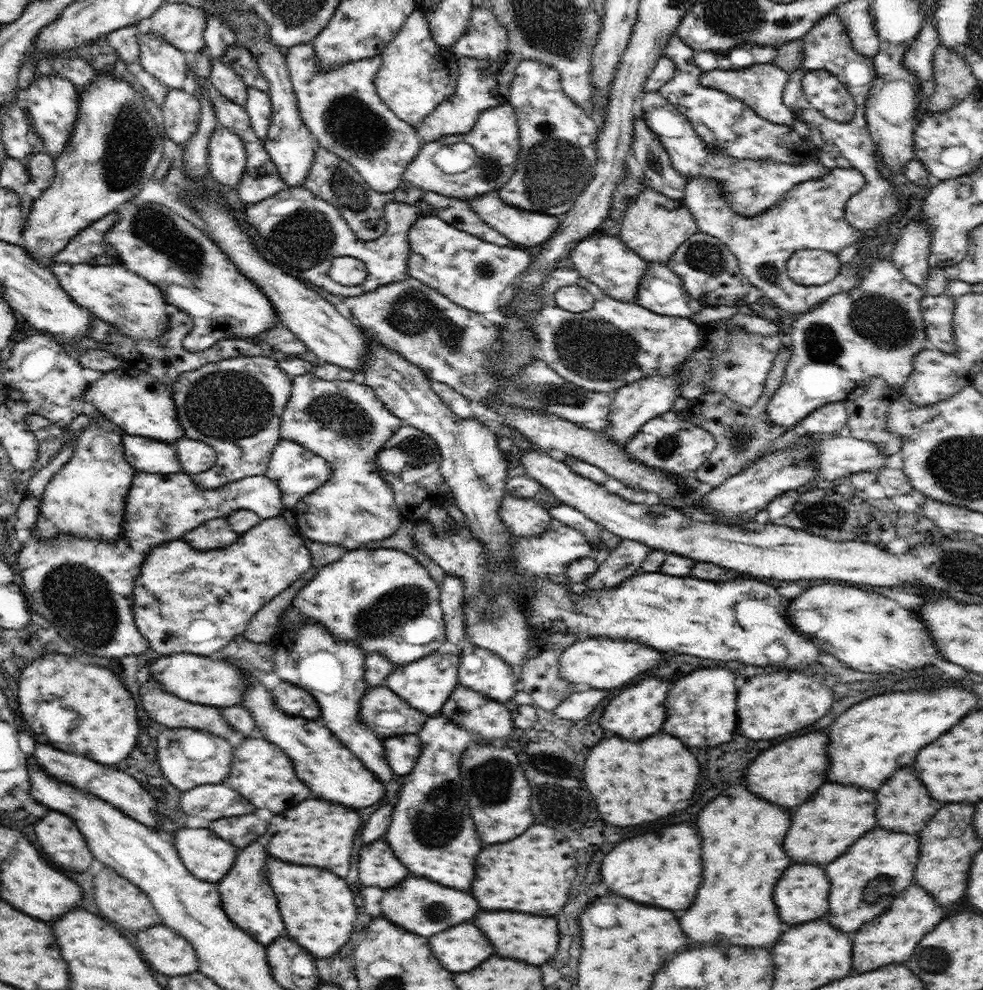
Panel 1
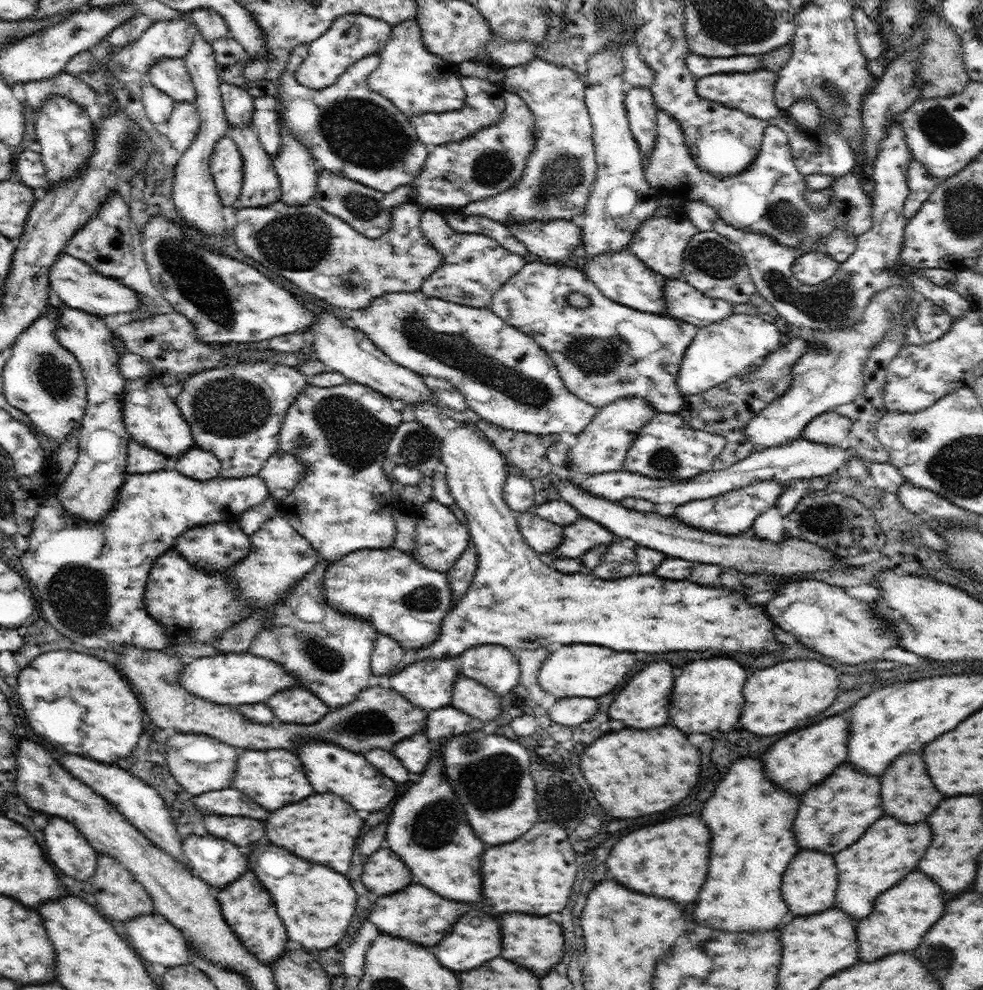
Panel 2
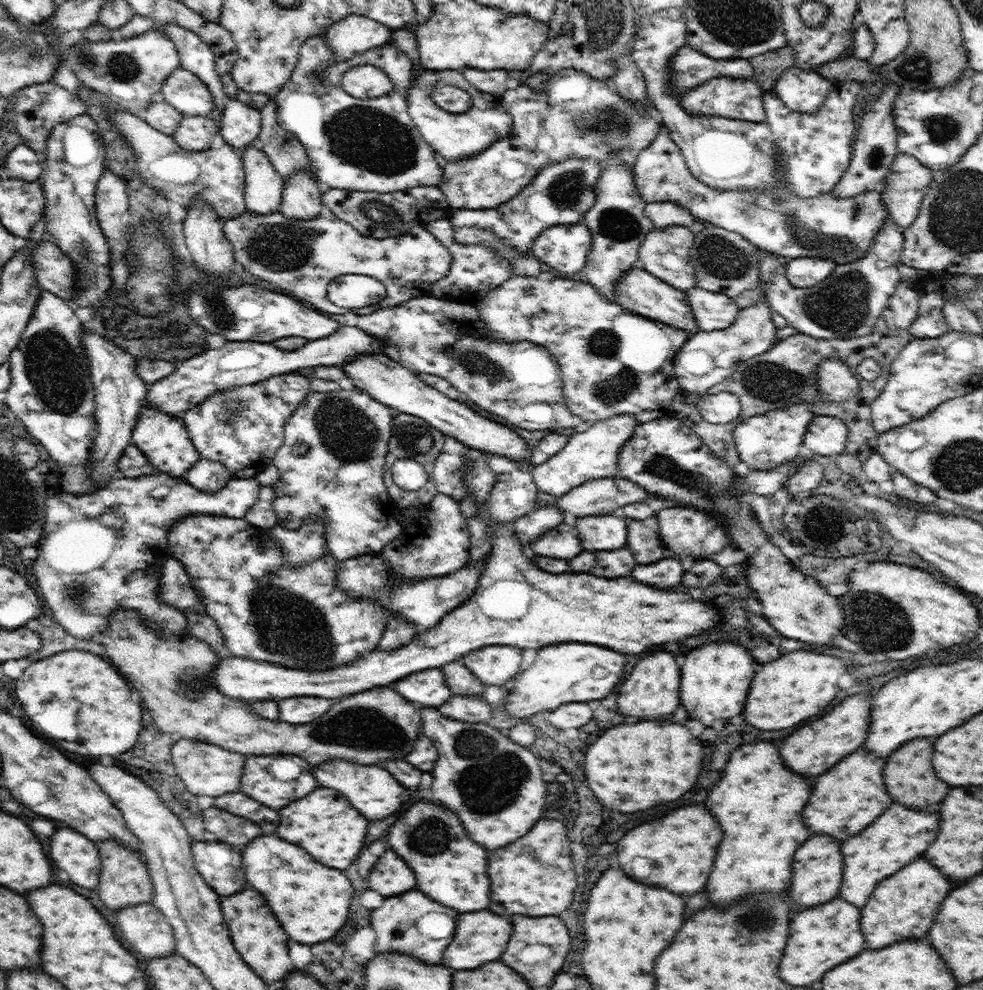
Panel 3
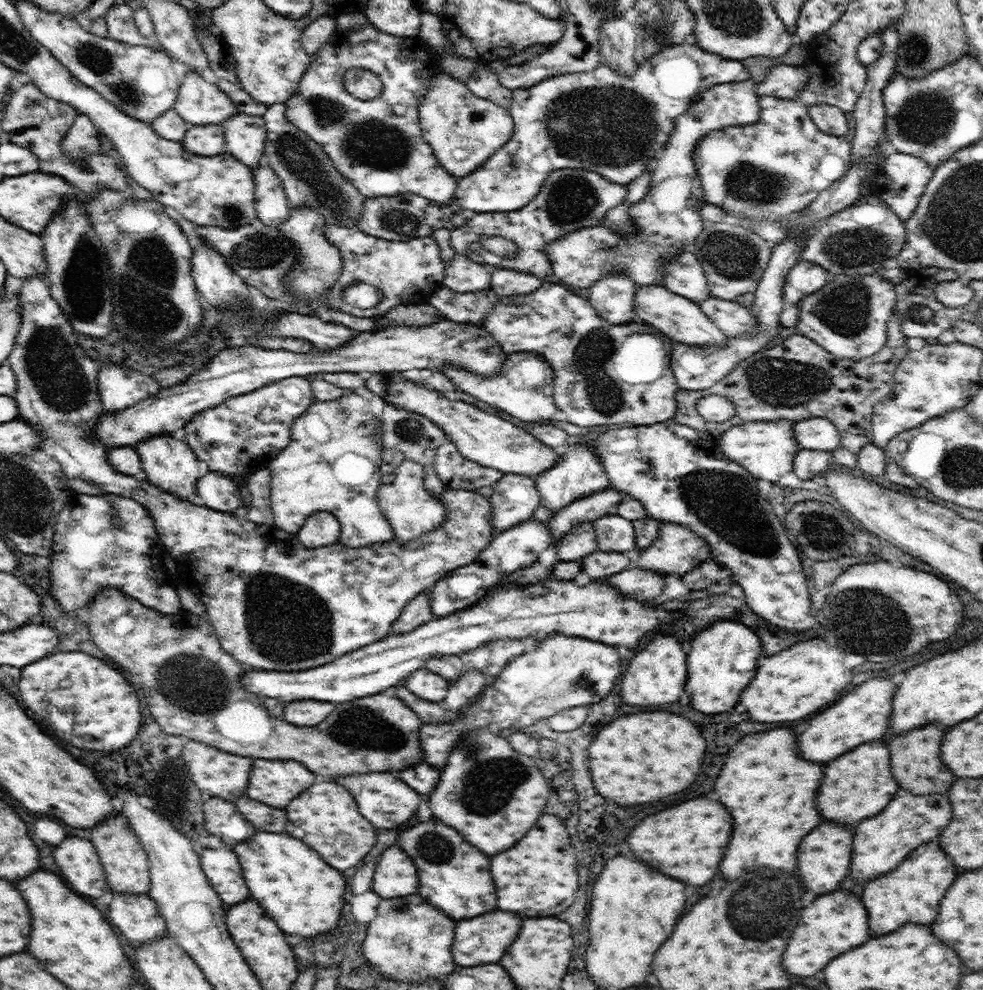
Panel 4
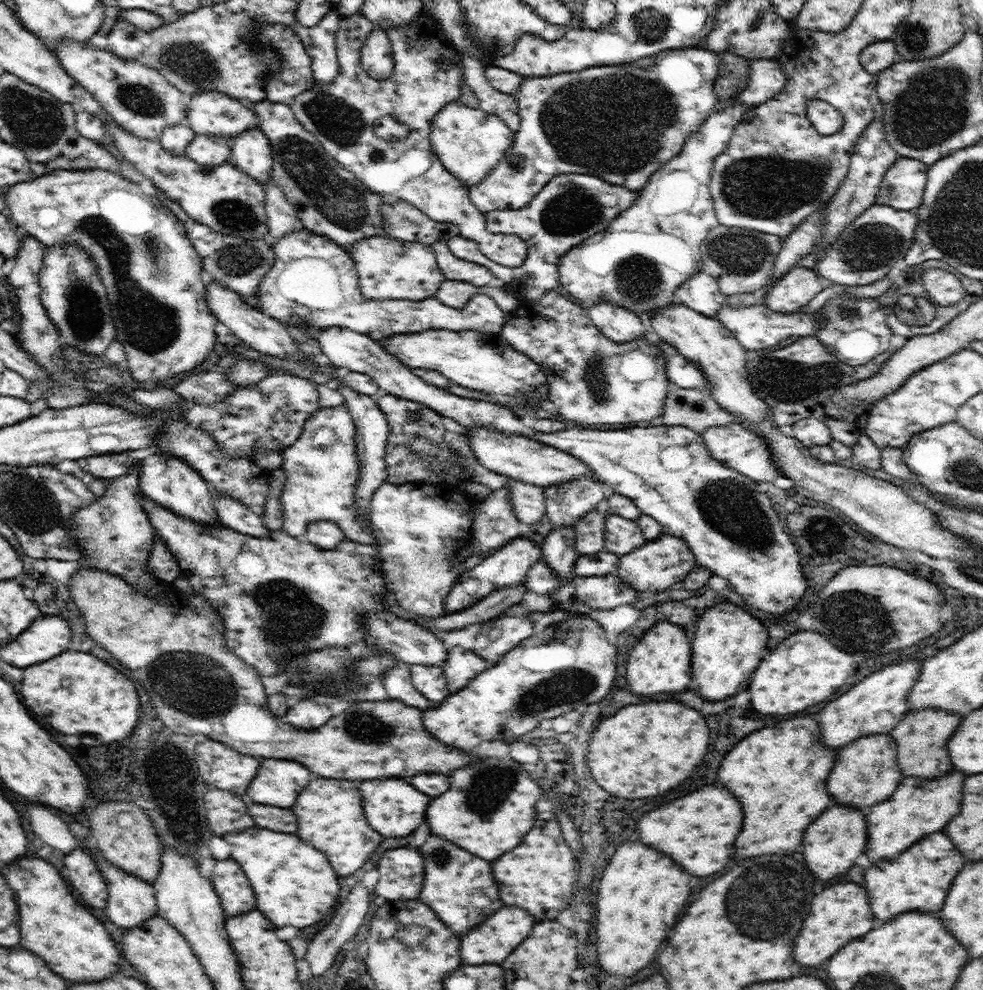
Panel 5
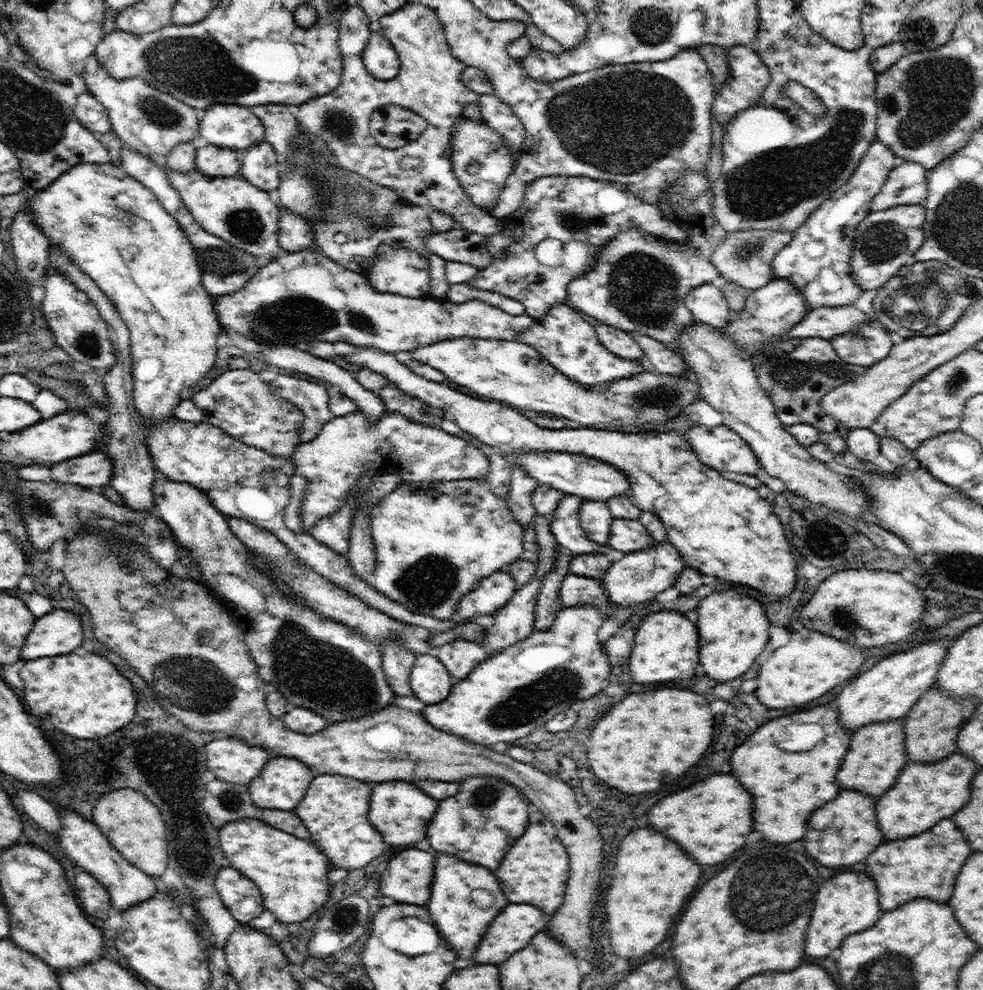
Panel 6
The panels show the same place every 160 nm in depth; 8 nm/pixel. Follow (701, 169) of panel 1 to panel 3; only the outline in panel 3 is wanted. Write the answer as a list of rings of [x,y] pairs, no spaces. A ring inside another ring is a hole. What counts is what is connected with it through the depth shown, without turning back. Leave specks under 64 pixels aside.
[[[661,124],[657,137],[644,150],[637,152],[633,168],[634,185],[646,203],[677,202],[685,206],[695,218],[705,219],[714,226],[741,234],[757,248],[784,256],[787,260],[814,257],[838,264],[848,264],[867,255],[875,243],[878,228],[889,217],[889,210],[878,191],[857,194],[852,198],[837,198],[834,191],[812,198],[794,196],[788,191],[781,152],[777,152],[777,180],[775,198],[760,191],[744,194],[744,202],[730,202],[728,194],[713,190],[700,182],[684,162],[679,146],[672,140],[669,130]]]

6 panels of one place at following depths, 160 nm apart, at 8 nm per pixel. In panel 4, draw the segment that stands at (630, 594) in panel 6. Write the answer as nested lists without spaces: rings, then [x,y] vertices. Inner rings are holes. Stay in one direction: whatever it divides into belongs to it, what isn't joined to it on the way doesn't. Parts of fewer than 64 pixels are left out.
[[[662,521],[658,538],[640,550],[637,561],[644,570],[682,577],[710,558],[709,546],[701,536],[686,526]]]

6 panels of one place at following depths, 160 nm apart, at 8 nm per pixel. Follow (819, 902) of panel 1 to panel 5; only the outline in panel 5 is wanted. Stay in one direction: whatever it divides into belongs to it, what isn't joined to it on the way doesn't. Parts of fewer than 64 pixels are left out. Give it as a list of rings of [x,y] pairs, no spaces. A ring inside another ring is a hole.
[[[832,806],[824,814],[820,814],[812,826],[808,826],[806,836],[804,836],[804,856],[808,868],[818,874],[822,880],[830,880],[830,876],[838,876],[848,872],[856,858],[866,852],[866,820],[860,810],[854,806]]]

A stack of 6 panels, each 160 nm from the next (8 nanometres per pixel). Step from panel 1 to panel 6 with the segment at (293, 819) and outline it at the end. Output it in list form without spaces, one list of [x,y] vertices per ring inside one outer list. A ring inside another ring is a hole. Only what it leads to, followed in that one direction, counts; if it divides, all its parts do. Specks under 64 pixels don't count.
[[[322,774],[312,780],[306,796],[298,806],[298,816],[310,830],[314,842],[328,858],[334,860],[338,868],[356,870],[382,854],[382,836],[368,822],[370,794],[372,790],[366,782],[358,782],[356,778]]]

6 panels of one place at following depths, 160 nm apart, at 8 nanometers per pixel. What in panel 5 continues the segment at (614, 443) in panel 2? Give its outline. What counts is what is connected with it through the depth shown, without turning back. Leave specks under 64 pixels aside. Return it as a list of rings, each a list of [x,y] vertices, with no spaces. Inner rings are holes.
[[[581,476],[572,482],[545,488],[546,516],[553,529],[568,529],[604,498],[603,482],[593,476]]]

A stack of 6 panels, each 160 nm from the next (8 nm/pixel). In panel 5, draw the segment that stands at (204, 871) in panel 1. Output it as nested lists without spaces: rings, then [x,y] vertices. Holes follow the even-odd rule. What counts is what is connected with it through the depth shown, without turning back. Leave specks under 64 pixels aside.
[[[216,860],[211,882],[226,914],[234,916],[256,908],[254,890],[234,860]]]

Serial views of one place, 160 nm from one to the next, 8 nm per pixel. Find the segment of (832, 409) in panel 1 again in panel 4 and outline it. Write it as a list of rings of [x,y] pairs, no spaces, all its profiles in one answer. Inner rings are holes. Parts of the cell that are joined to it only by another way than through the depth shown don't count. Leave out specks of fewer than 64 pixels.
[[[813,417],[796,422],[793,431],[800,449],[834,452],[841,444],[838,429],[826,418]]]

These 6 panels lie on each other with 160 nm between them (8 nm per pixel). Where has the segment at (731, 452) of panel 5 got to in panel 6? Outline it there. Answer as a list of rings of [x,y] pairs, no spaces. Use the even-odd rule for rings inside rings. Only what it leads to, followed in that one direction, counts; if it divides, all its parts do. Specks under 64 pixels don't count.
[[[694,426],[685,433],[696,457],[717,471],[756,474],[760,466],[748,443],[729,426]]]

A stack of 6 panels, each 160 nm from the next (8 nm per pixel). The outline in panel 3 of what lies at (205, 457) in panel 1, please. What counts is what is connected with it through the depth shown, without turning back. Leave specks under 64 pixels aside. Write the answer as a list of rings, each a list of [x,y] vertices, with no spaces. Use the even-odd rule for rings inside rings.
[[[200,459],[184,476],[186,481],[202,492],[218,492],[233,478],[227,466],[206,459]]]

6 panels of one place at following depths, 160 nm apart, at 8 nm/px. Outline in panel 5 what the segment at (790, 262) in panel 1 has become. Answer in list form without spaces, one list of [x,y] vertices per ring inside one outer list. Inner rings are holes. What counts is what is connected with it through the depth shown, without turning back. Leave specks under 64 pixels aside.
[[[796,264],[771,286],[762,303],[774,312],[796,313],[826,285],[816,270]]]

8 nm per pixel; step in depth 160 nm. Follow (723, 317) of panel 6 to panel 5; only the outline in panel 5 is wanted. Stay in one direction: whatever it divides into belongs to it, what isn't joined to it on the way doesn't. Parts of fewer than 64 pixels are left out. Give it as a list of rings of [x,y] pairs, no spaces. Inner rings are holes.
[[[703,269],[687,278],[674,293],[675,304],[684,304],[692,310],[697,310],[700,314],[705,314],[708,318],[716,318],[718,311],[726,304],[726,295],[719,289],[718,281]]]

